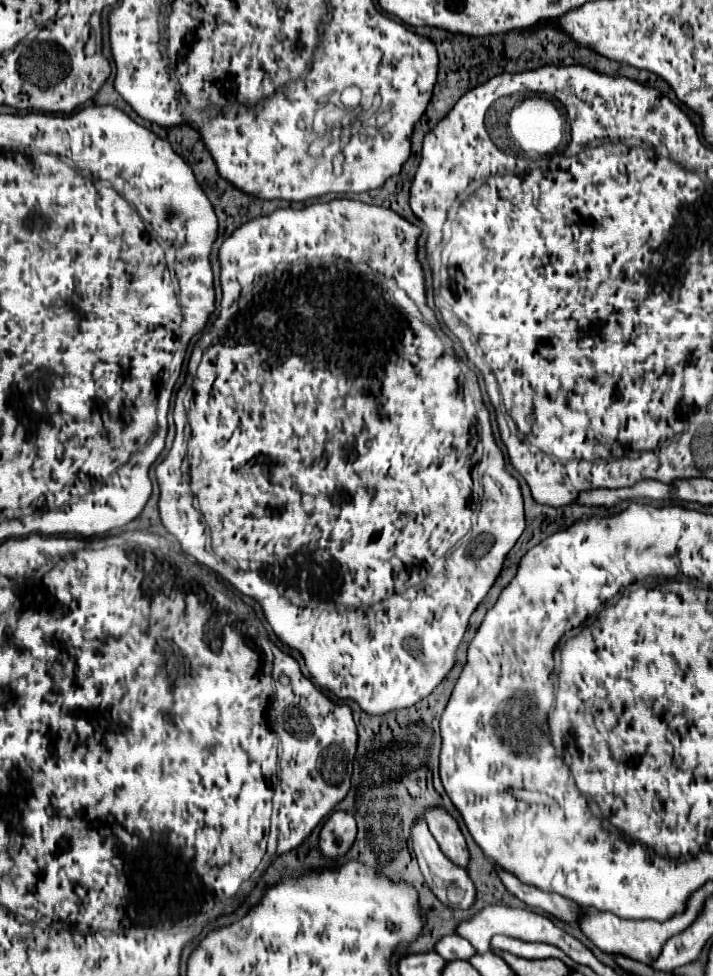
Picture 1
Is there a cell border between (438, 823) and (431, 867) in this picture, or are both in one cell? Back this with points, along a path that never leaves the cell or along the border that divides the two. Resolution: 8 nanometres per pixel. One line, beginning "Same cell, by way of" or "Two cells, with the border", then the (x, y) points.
Two cells, with the border (424, 817), (440, 850), (454, 864), (465, 868)

